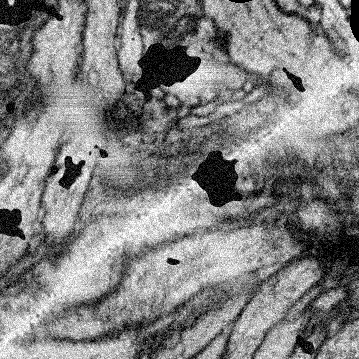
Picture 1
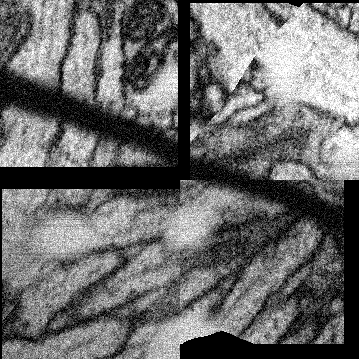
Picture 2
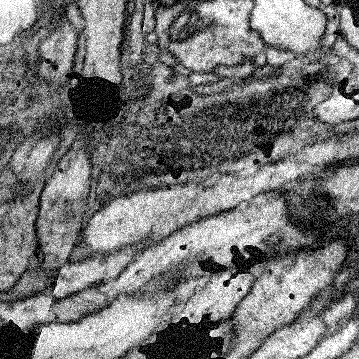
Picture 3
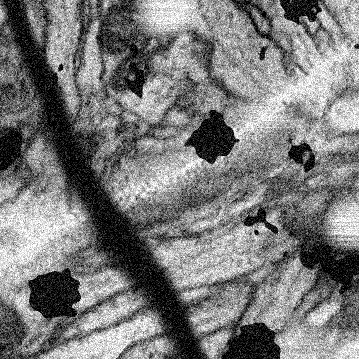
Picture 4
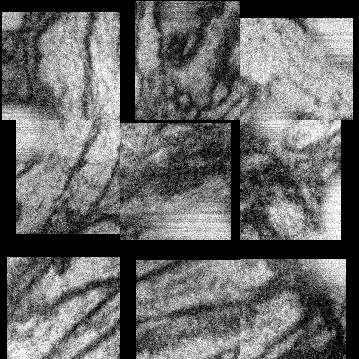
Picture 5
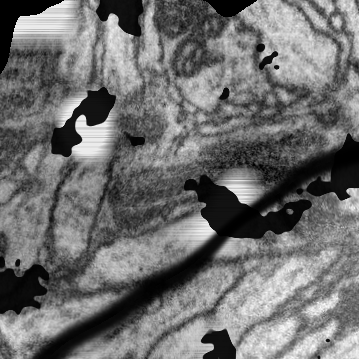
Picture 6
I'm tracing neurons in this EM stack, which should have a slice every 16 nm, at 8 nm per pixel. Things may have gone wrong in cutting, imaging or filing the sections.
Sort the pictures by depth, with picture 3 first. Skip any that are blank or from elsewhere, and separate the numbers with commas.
3, 6, 4, 1, 5, 2

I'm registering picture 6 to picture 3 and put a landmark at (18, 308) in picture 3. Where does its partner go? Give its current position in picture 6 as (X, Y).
(18, 321)

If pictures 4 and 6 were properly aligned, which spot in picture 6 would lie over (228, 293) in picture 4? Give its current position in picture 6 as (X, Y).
(210, 275)

